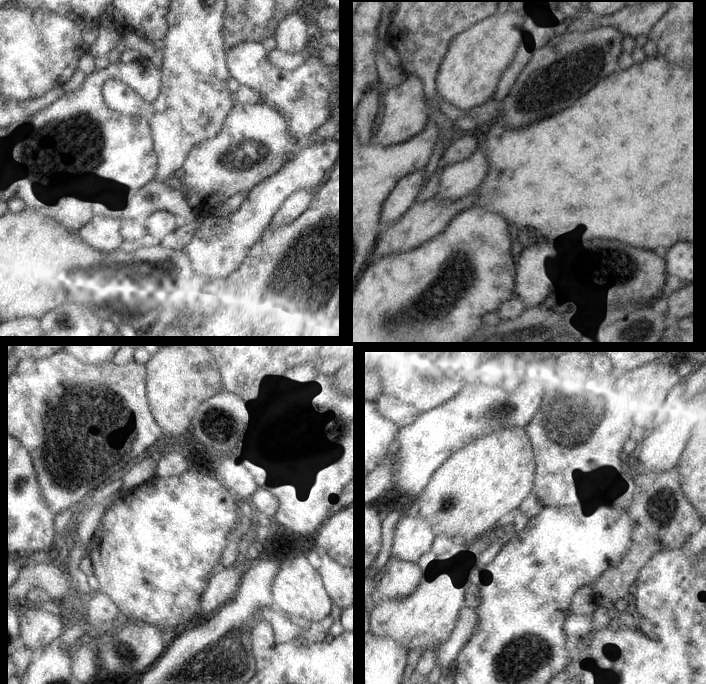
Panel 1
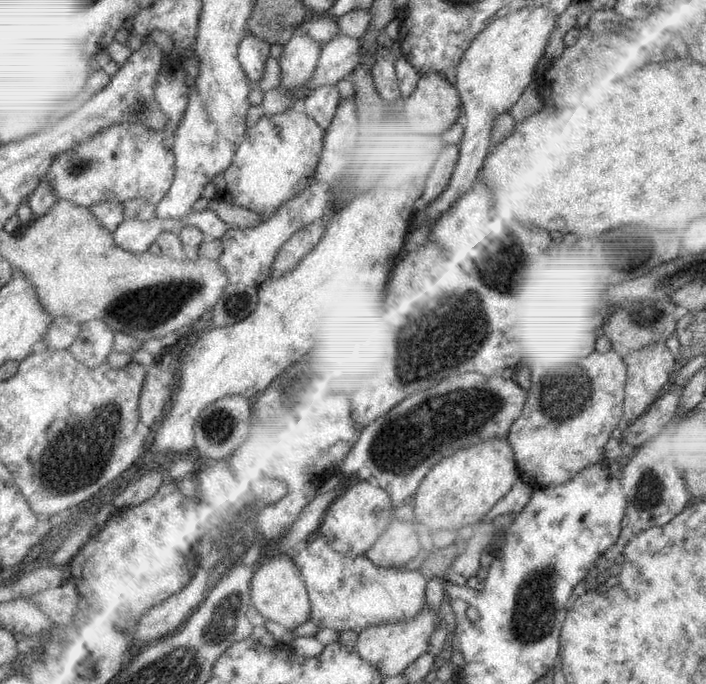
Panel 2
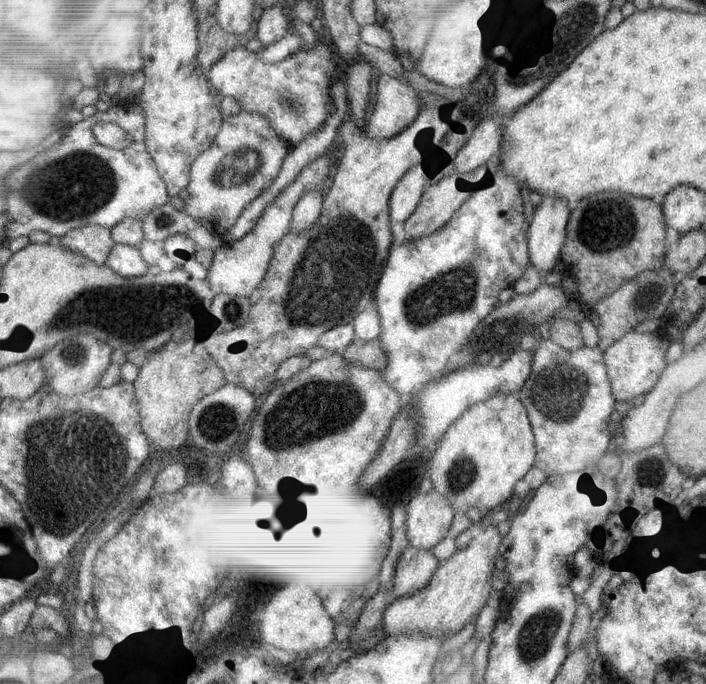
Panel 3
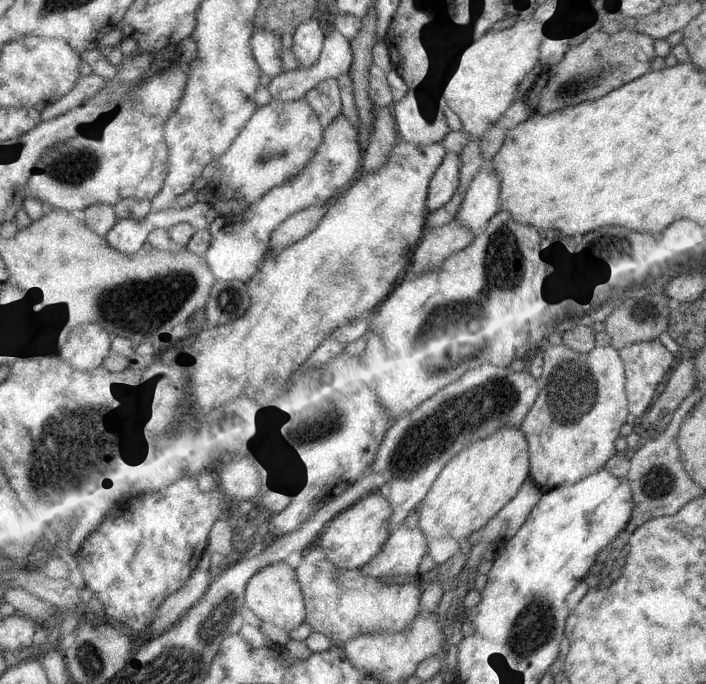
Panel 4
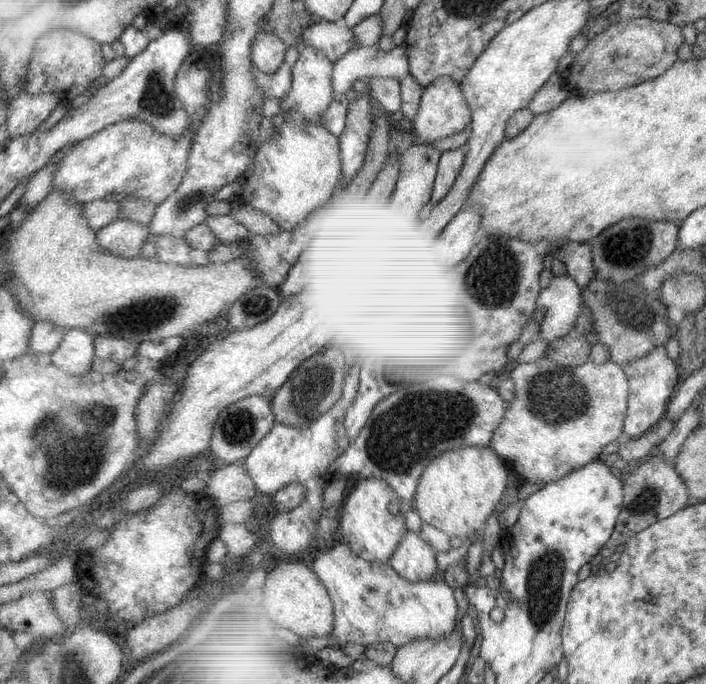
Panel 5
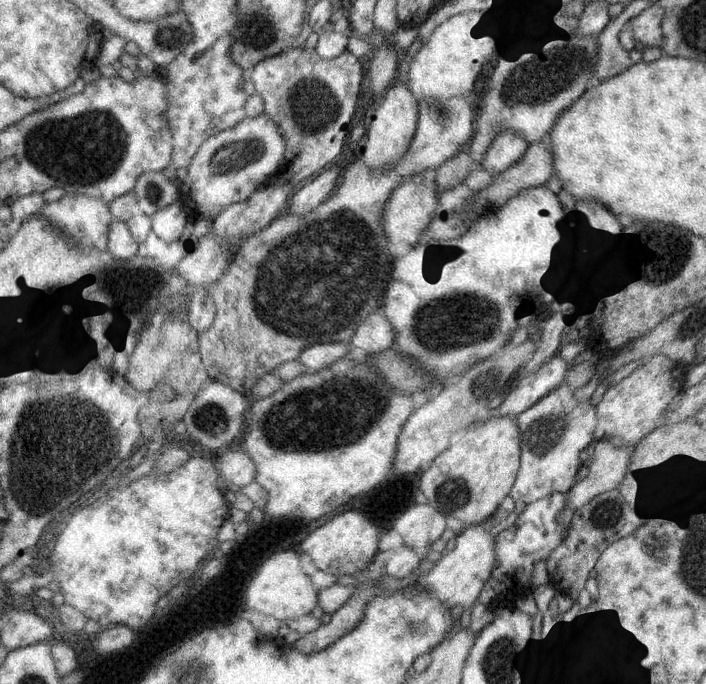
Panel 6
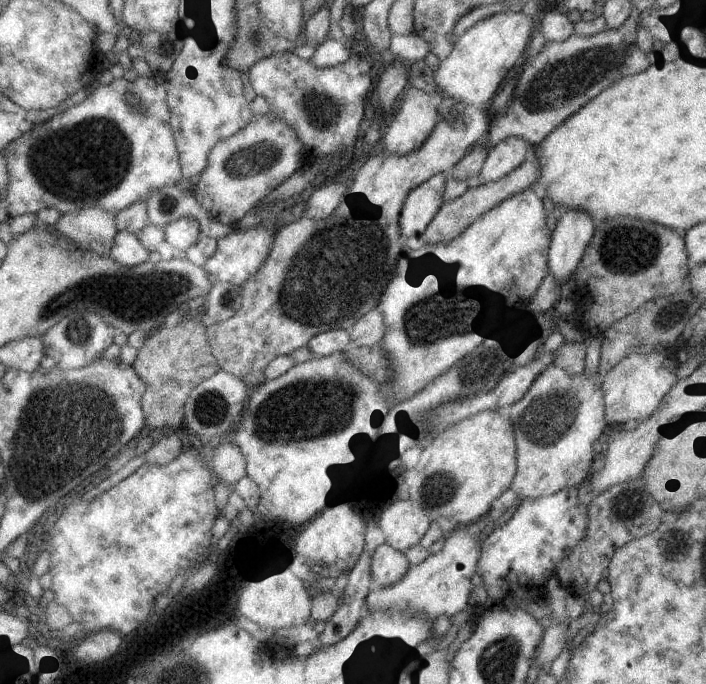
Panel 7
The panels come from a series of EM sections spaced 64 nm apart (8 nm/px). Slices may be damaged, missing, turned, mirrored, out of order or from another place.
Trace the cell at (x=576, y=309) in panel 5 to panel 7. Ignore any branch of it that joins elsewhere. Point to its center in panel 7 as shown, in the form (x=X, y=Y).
(x=575, y=229)

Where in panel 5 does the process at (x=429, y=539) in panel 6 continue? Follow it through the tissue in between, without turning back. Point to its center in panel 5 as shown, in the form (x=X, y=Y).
(x=418, y=558)

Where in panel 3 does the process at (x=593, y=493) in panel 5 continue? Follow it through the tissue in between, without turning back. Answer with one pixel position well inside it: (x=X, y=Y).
(x=528, y=645)

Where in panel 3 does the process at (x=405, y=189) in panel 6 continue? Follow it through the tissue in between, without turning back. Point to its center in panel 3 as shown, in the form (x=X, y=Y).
(x=404, y=203)

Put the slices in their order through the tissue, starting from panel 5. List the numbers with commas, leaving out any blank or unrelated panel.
5, 2, 4, 1, 3, 7, 6

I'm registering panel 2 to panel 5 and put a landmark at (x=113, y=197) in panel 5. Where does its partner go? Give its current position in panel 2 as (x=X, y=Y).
(x=122, y=197)

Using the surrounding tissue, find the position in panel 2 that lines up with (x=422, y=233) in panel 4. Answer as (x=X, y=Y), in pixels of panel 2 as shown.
(x=408, y=242)

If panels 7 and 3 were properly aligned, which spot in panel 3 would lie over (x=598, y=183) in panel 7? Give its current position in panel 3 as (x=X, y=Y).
(x=577, y=153)

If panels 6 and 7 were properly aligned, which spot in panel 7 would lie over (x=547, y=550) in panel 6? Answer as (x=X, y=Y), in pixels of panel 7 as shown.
(x=552, y=549)

